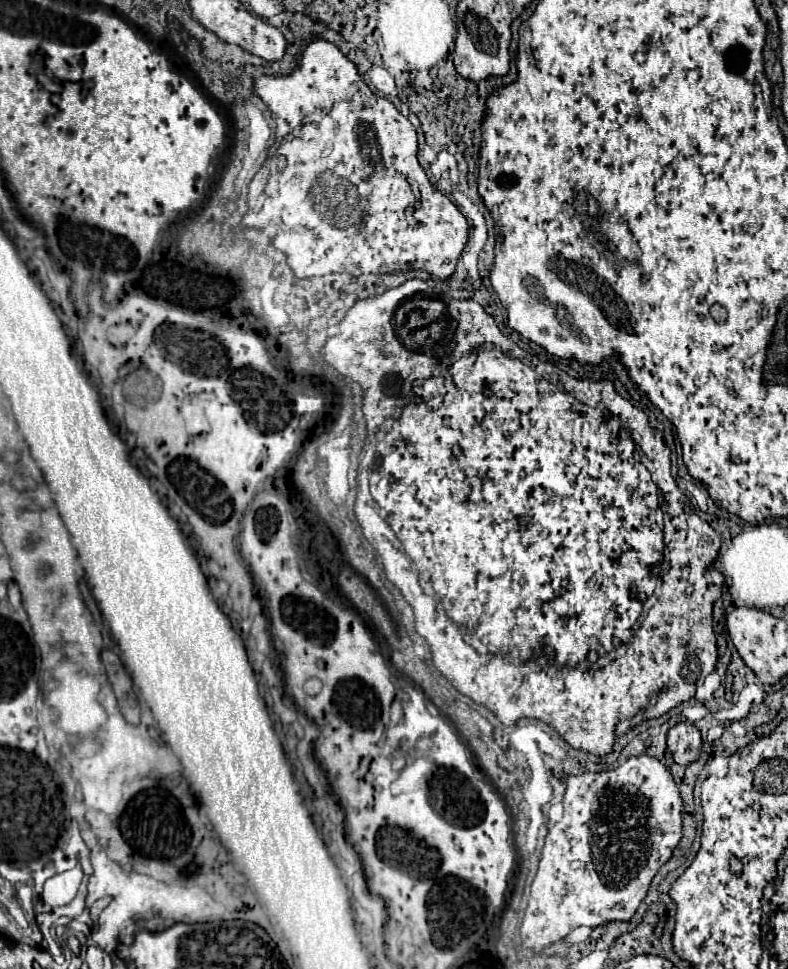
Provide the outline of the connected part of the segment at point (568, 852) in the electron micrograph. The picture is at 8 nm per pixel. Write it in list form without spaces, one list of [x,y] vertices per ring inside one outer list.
[[[650,755],[630,757],[612,771],[582,773],[566,779],[564,815],[548,829],[544,839],[538,873],[530,887],[528,907],[520,925],[522,947],[542,951],[560,941],[574,927],[598,927],[610,921],[630,921],[644,901],[650,881],[658,869],[672,857],[682,837],[682,797],[670,775],[670,769]]]

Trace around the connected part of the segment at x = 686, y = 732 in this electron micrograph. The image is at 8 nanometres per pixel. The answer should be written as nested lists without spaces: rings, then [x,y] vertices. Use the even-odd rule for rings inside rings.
[[[676,723],[668,731],[668,751],[678,765],[690,765],[700,757],[702,737],[700,731],[690,723]]]

